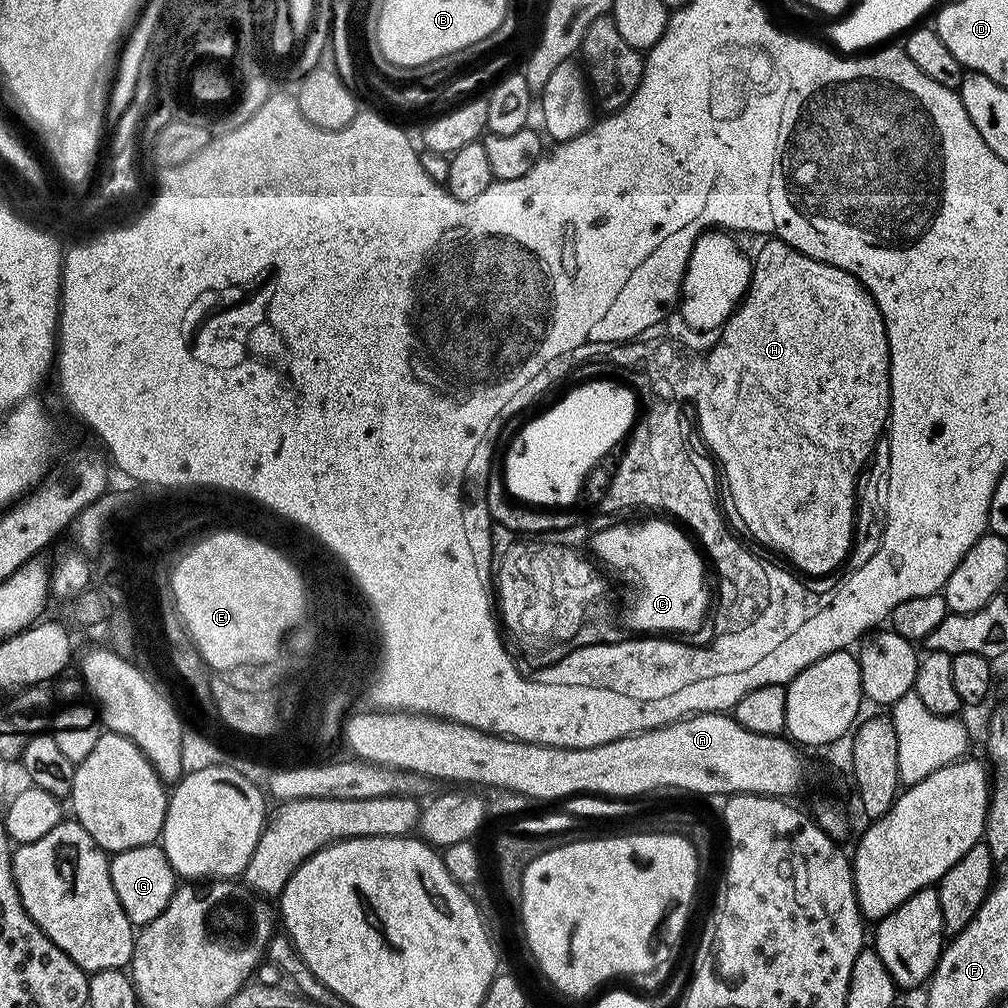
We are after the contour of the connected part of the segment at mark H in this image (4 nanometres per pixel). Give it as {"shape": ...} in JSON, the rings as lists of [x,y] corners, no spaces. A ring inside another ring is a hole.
{"shape":[[[769,244],[760,256],[753,288],[741,301],[741,304],[729,317],[726,330],[717,337],[718,341],[707,351],[704,358],[706,370],[702,376],[710,378],[710,385],[703,389],[704,400],[694,405],[698,418],[702,442],[726,464],[730,484],[735,491],[740,512],[748,526],[768,544],[778,546],[786,554],[790,554],[800,567],[810,573],[820,572],[820,544],[824,544],[824,536],[832,532],[840,544],[848,546],[848,520],[852,520],[855,510],[852,508],[852,487],[856,476],[856,468],[860,467],[868,449],[872,447],[873,436],[876,436],[884,414],[892,407],[892,384],[888,380],[888,336],[884,332],[884,315],[876,305],[871,292],[861,284],[857,276],[852,276],[838,266],[830,266],[826,262],[816,260],[802,252],[792,249],[789,244]]]}

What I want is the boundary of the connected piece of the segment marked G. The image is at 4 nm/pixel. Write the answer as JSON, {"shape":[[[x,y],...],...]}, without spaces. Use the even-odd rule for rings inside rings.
{"shape":[[[159,843],[146,846],[134,846],[134,850],[122,850],[115,853],[108,861],[110,882],[114,886],[114,894],[118,894],[118,902],[126,914],[128,924],[143,926],[154,922],[162,910],[170,902],[178,887],[176,871],[170,866],[163,847]]]}

